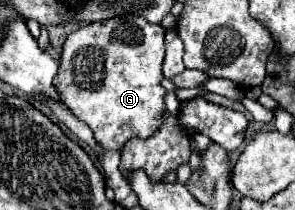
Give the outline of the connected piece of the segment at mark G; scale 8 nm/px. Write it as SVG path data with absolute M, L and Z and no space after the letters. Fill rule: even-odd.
M122 16L86 24L66 38L56 82L58 92L74 116L92 128L96 142L106 150L122 150L130 138L150 138L162 126L166 112L166 88L160 84L164 78L164 34L166 30L160 24L150 24L142 16Z

